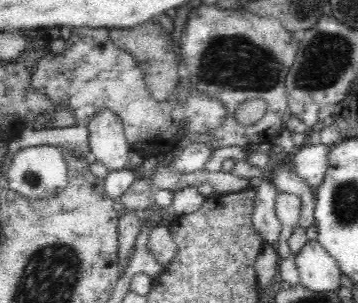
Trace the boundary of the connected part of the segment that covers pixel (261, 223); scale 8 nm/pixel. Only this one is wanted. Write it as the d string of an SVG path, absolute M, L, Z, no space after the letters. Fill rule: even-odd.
M270 177L261 178L260 185L256 188L256 199L252 221L258 234L262 236L265 243L275 245L280 233L280 224L275 212L275 195L277 189Z

